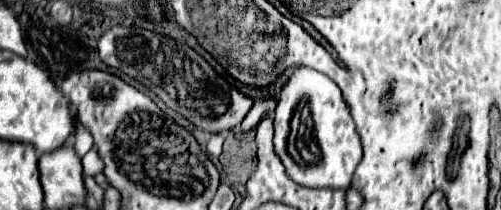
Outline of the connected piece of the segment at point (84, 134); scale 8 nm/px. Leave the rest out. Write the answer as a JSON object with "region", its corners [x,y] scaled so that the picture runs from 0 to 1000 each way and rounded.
{"region":[[[146,524],[146,543],[150,548],[150,633],[146,633],[146,681],[152,733],[166,752],[166,743],[184,705],[186,695],[186,657],[184,648],[170,619],[170,610],[158,586],[152,562],[152,524]]]}

